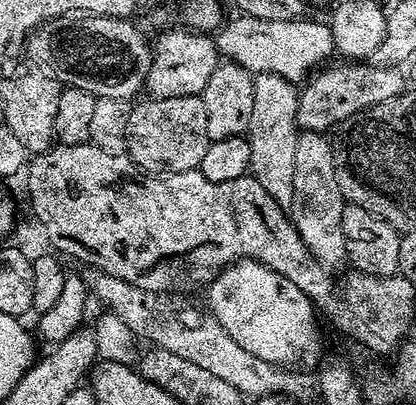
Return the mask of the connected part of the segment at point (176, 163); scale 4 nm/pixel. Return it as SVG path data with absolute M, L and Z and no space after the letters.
M202 96L146 100L140 100L129 115L126 156L140 169L156 175L198 169L212 143L207 137L207 112Z

